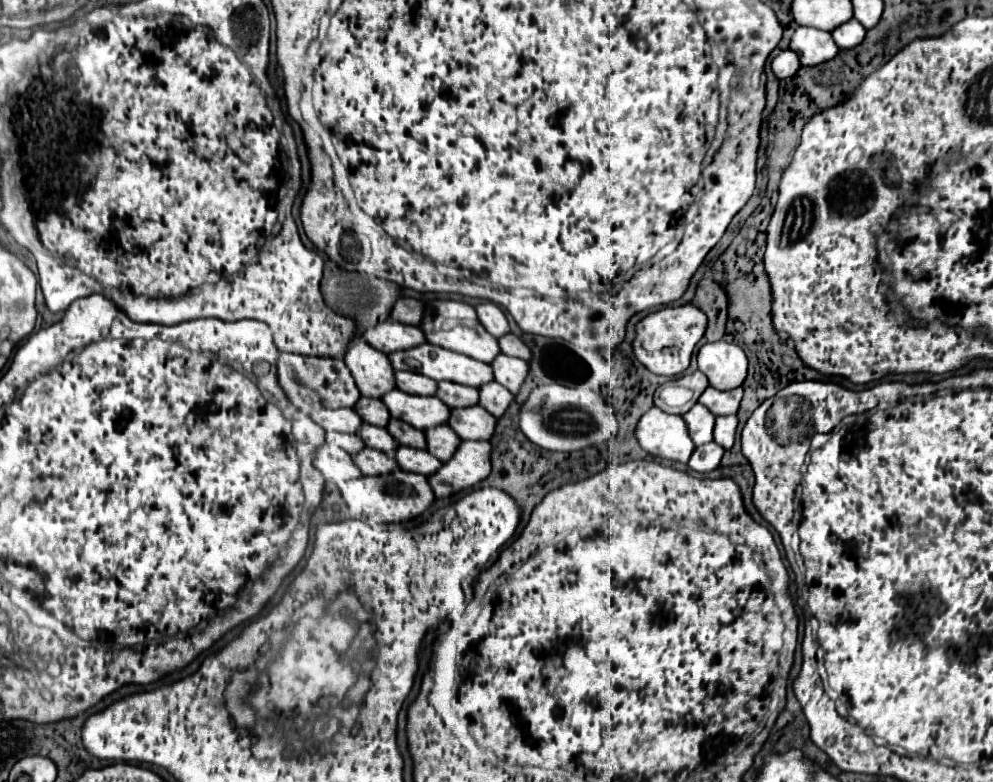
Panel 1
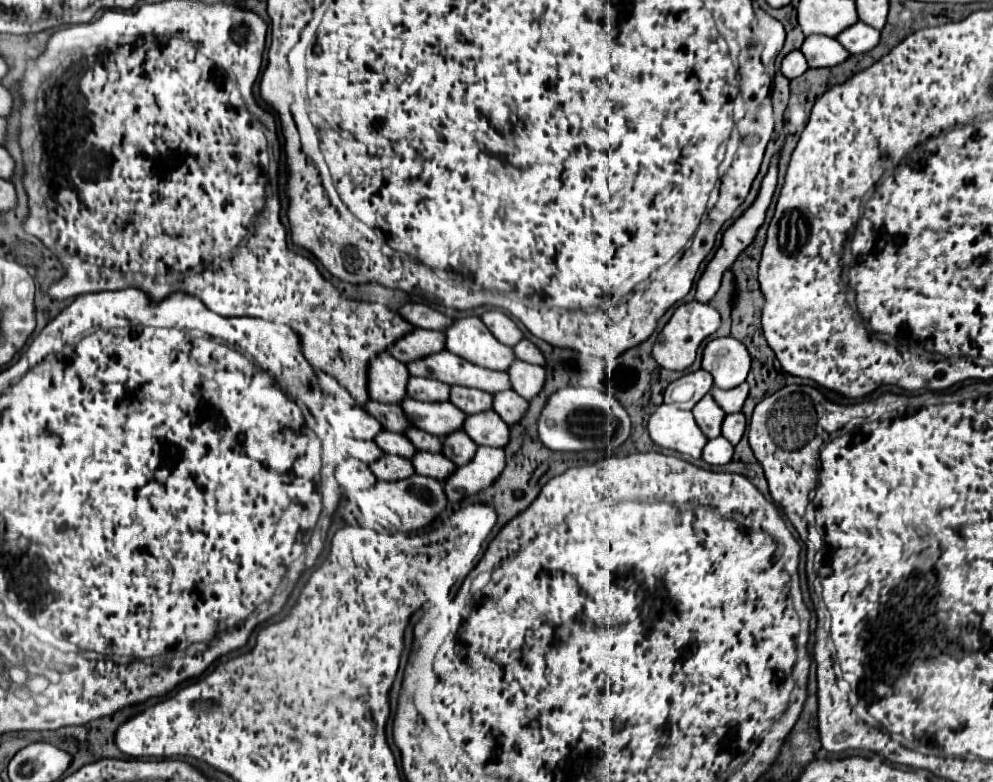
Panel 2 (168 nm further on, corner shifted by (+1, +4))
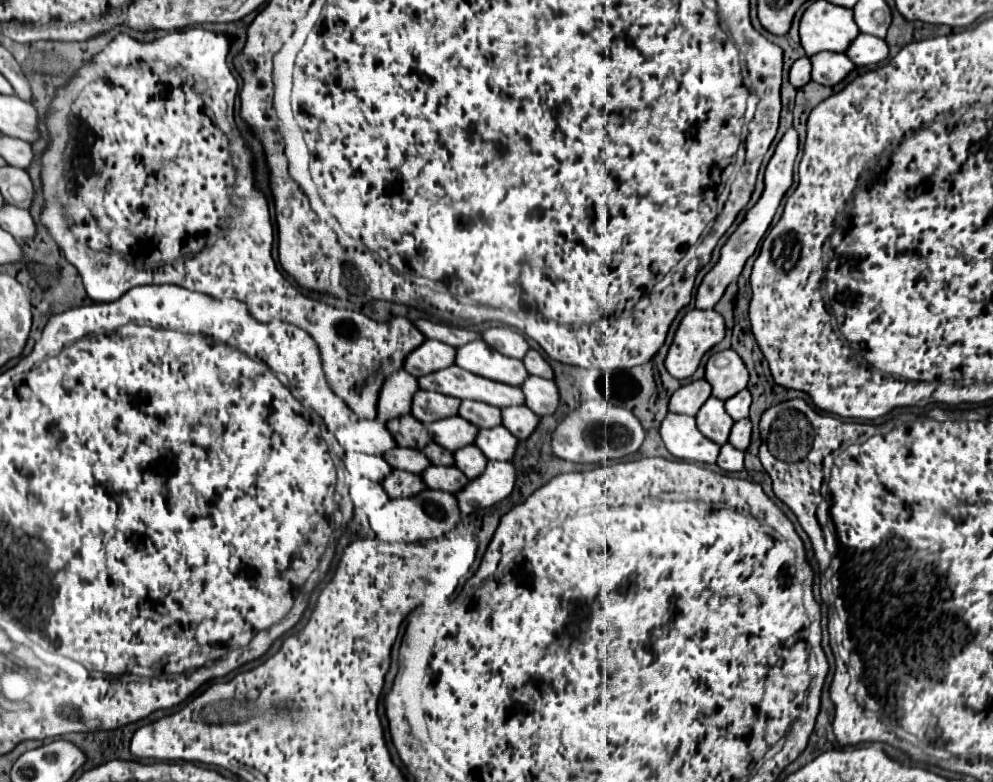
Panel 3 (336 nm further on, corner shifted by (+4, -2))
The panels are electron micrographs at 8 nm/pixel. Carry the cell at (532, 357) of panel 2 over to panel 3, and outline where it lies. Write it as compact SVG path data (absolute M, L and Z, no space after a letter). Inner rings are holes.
M530 350L526 356L524 356L524 366L526 370L532 374L532 376L540 376L540 378L554 378L554 372L550 368L550 364L540 356L540 352L536 350Z

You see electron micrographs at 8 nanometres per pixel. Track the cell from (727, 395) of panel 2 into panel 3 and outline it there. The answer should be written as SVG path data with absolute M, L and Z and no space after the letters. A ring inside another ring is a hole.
M742 390L738 392L736 396L728 398L726 400L726 410L728 414L734 418L734 420L742 420L742 418L748 418L750 414L750 404L752 404L752 396L748 390Z

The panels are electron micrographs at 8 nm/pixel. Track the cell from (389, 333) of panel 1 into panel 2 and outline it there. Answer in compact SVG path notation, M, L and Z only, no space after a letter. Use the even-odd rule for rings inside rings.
M415 328L409 334L393 342L387 352L399 362L411 362L413 358L423 358L445 348L445 336L439 330Z

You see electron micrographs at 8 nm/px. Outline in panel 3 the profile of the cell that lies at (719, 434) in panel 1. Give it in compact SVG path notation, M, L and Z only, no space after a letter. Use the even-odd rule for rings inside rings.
M738 420L732 426L728 442L732 446L736 446L738 450L746 450L750 446L750 436L752 436L752 422L750 420Z

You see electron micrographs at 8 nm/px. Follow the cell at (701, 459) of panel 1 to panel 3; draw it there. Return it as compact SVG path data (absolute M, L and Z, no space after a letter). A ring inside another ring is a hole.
M724 444L718 456L718 466L726 472L740 472L744 468L744 452L732 444Z

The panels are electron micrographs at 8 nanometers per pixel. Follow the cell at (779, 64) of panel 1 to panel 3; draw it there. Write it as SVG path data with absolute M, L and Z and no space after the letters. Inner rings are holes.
M804 56L800 60L794 62L794 66L790 68L790 84L796 88L802 88L810 82L810 72L812 72L812 64L810 60Z

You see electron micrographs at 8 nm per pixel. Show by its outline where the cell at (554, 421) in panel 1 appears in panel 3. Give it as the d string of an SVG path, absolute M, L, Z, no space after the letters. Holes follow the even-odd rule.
M586 400L576 410L572 410L552 434L552 450L558 458L596 464L606 460L618 460L634 454L644 442L644 428L640 420L626 408L612 406L606 400Z

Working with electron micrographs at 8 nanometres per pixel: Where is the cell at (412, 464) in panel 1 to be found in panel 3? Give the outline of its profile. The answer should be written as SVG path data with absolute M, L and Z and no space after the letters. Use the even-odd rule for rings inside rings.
M430 466L424 470L422 480L432 490L444 490L450 494L460 492L464 484L468 484L468 478L456 468L456 466Z

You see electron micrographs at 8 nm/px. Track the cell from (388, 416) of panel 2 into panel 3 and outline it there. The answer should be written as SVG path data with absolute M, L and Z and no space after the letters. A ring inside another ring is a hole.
M402 416L392 422L386 422L388 430L392 432L394 440L402 448L418 448L422 450L428 442L432 442L426 426L418 422L414 416Z

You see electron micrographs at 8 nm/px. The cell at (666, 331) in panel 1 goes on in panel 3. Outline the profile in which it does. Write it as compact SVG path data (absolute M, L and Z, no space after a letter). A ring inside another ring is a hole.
M690 310L674 336L674 342L666 356L668 372L678 378L690 378L704 354L724 340L724 318L716 310Z

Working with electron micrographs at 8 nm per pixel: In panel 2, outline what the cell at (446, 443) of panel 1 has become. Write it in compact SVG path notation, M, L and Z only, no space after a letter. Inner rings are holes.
M455 430L449 436L445 436L443 440L443 454L455 462L457 466L463 466L469 462L469 458L475 454L477 444L471 442L471 438L467 438L467 434L463 430Z

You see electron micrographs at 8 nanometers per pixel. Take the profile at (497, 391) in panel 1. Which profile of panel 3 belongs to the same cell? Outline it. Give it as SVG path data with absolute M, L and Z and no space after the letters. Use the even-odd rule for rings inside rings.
M510 406L502 410L502 424L520 440L532 436L538 422L540 416L536 416L528 406Z

